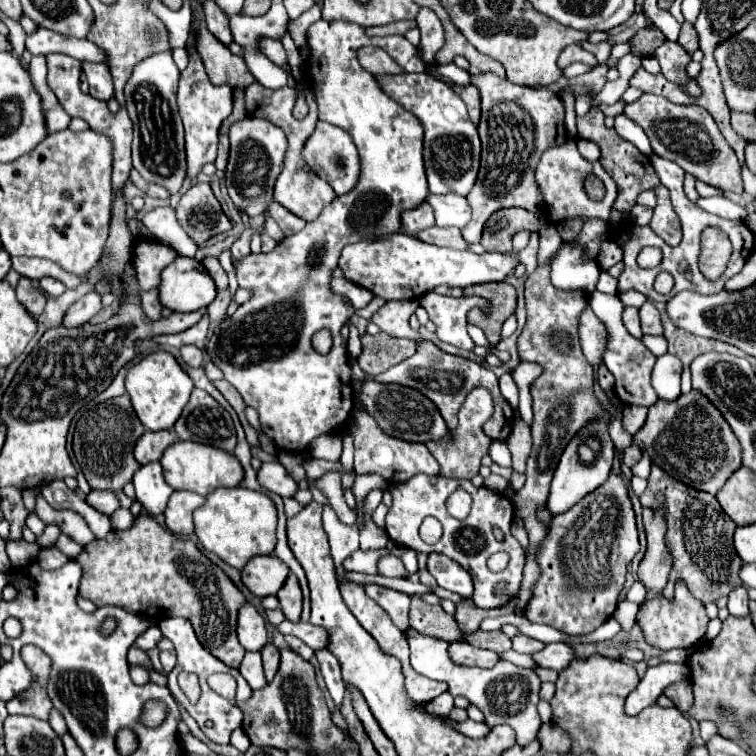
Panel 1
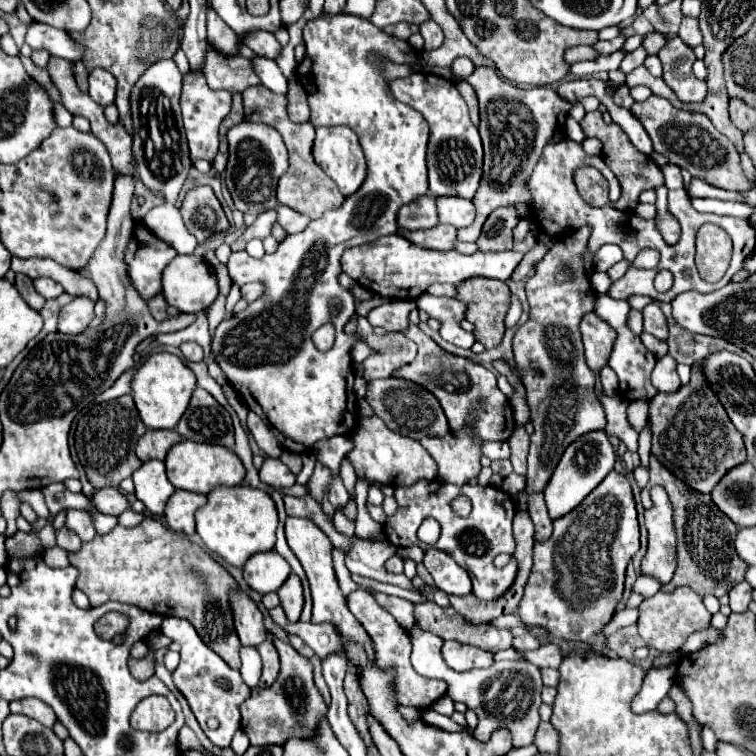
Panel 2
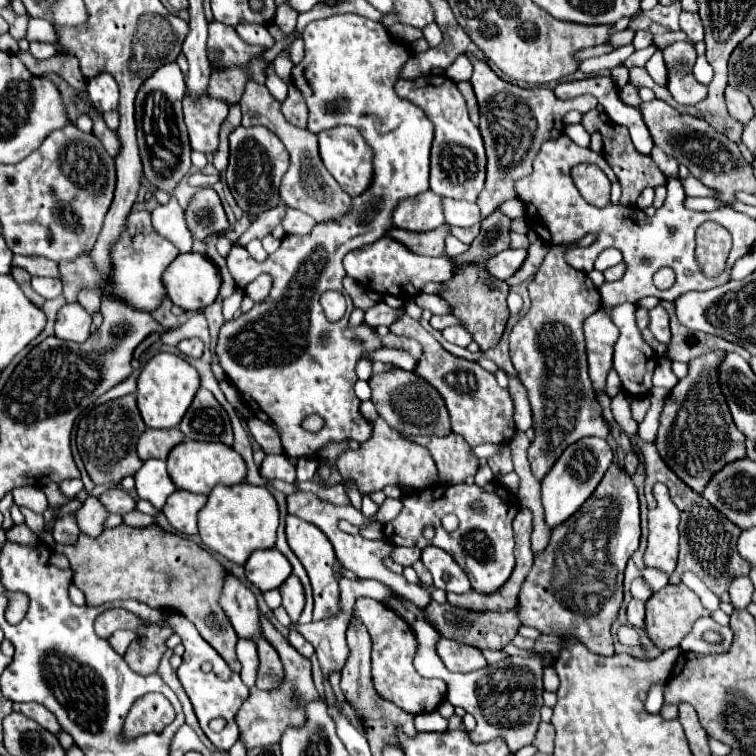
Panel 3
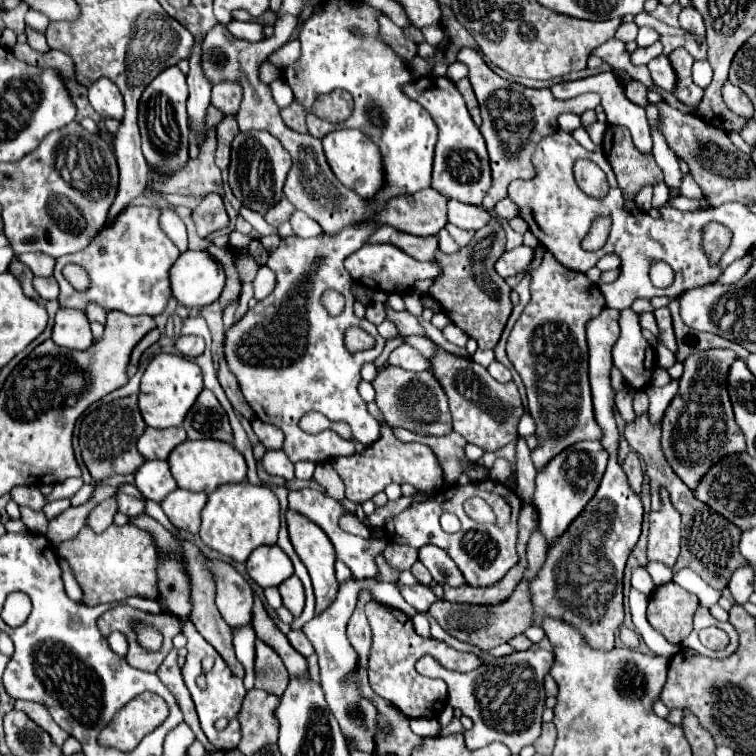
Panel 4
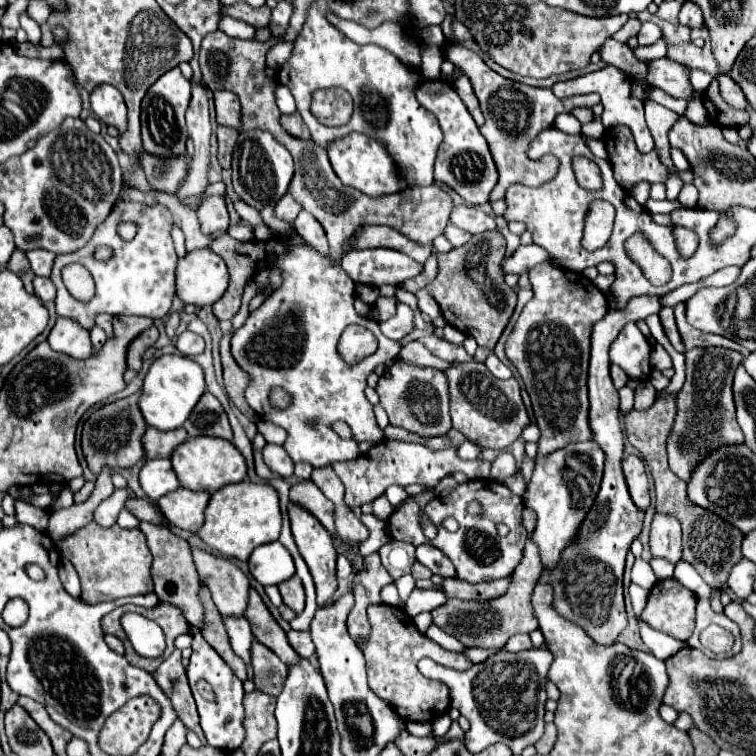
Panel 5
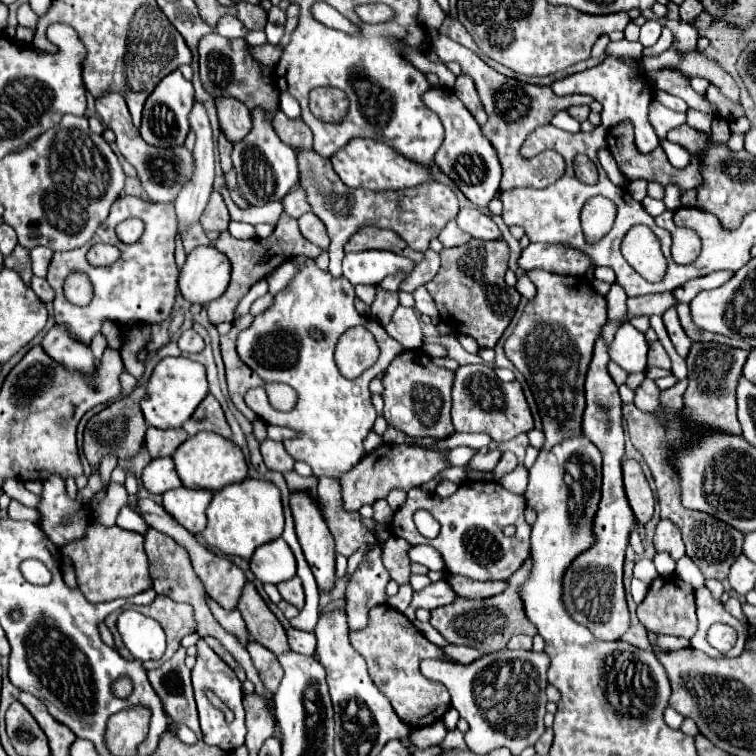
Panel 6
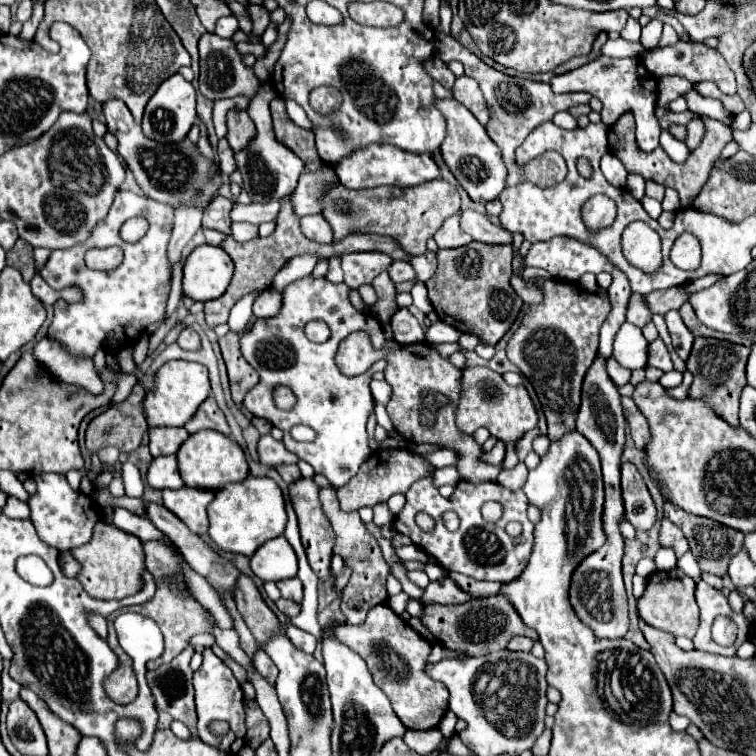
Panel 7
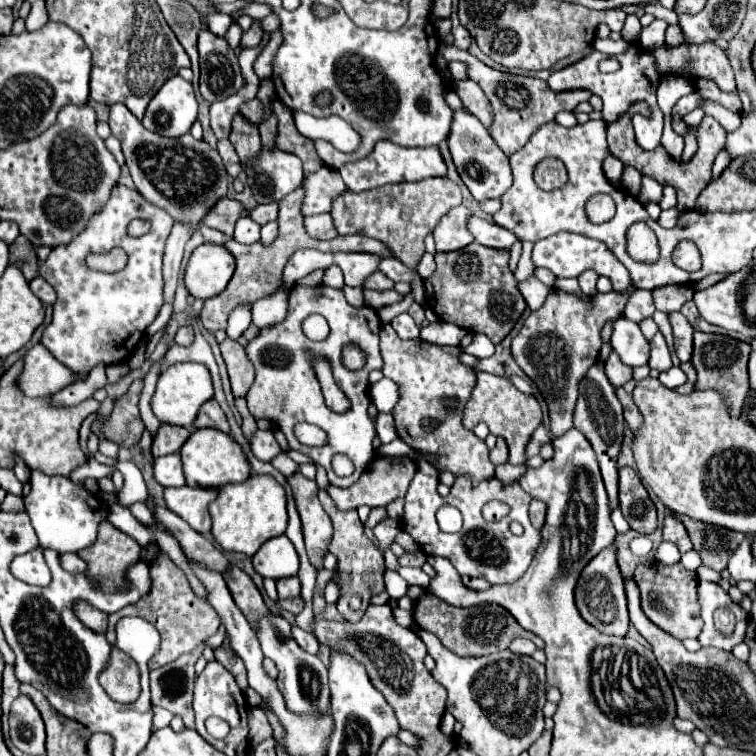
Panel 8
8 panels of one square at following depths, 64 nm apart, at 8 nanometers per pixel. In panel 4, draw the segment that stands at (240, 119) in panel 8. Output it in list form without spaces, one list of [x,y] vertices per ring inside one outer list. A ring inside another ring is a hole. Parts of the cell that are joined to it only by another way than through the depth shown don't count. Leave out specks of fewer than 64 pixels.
[[[218,82],[212,86],[212,104],[226,114],[238,112],[242,102],[242,88],[238,82]]]

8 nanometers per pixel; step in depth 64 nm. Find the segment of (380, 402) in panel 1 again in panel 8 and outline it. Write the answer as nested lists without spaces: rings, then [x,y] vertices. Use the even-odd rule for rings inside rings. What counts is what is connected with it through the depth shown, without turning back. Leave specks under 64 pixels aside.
[[[390,324],[382,326],[380,352],[384,358],[382,374],[398,384],[400,400],[392,408],[398,436],[414,450],[438,454],[438,470],[450,470],[456,476],[470,476],[474,484],[494,478],[494,464],[488,458],[484,440],[462,426],[462,410],[474,388],[476,376],[470,366],[458,362],[460,348],[440,348],[424,340],[400,340]]]

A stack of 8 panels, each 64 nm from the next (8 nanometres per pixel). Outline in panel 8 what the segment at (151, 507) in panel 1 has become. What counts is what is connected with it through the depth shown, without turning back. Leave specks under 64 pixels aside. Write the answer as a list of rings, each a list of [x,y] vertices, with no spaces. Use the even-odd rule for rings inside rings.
[[[168,454],[168,456],[160,456],[154,460],[154,480],[158,484],[162,484],[164,488],[168,486],[184,486],[184,474],[182,474],[182,462],[180,462],[180,454]]]

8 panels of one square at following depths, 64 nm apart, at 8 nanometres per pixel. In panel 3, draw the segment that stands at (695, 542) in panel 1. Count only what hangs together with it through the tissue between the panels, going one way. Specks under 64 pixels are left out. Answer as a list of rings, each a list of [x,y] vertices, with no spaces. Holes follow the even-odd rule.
[[[638,440],[638,446],[640,446],[644,460],[646,460],[646,474],[648,476],[646,476],[646,484],[644,484],[644,494],[646,494],[648,508],[652,508],[652,486],[656,482],[662,482],[668,486],[670,498],[676,504],[676,508],[680,510],[680,556],[678,556],[678,566],[676,566],[674,574],[670,576],[670,584],[680,584],[684,572],[694,572],[694,574],[698,574],[700,580],[706,582],[706,586],[716,596],[722,596],[730,588],[734,578],[748,576],[748,572],[750,572],[750,564],[746,560],[742,560],[736,550],[736,540],[738,540],[740,528],[736,524],[732,524],[722,512],[718,512],[702,494],[688,488],[664,464],[664,460],[658,456],[654,444],[642,444]]]

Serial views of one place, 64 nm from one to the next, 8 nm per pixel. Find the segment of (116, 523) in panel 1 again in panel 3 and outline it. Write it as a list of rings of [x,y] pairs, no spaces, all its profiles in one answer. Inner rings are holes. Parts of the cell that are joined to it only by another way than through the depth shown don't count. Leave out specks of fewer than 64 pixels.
[[[132,510],[132,512],[128,512],[126,516],[124,516],[124,524],[128,524],[128,526],[148,526],[148,524],[152,524],[154,522],[154,518],[152,516],[148,516],[148,514],[142,514],[142,512],[138,512],[138,510]]]

